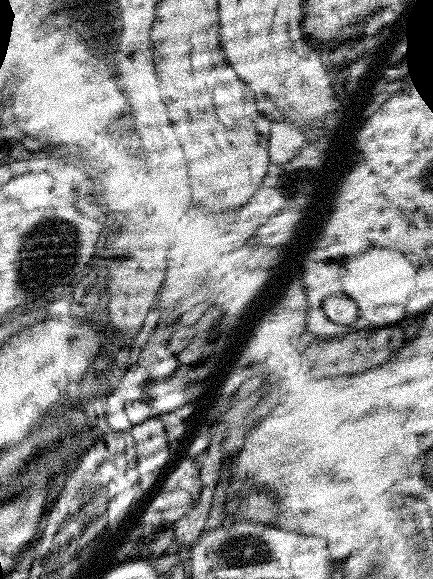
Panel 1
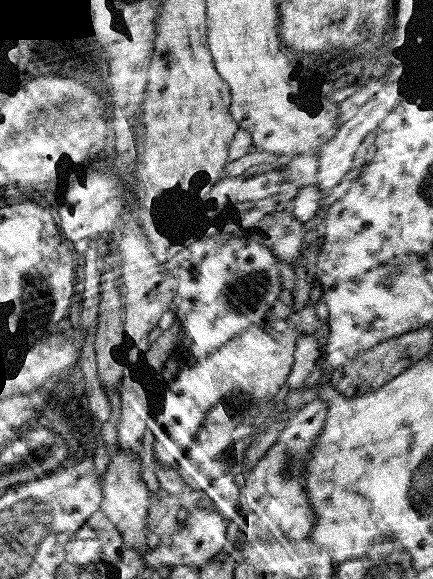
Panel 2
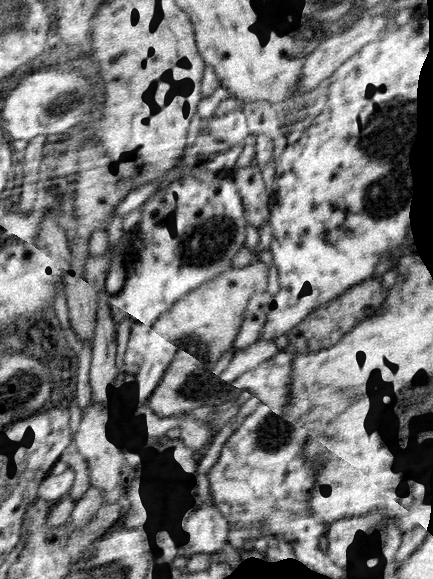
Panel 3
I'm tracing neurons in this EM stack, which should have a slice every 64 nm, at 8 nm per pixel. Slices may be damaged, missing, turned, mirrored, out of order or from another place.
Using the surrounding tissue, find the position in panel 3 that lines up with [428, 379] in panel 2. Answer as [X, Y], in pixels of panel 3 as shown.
[381, 331]

